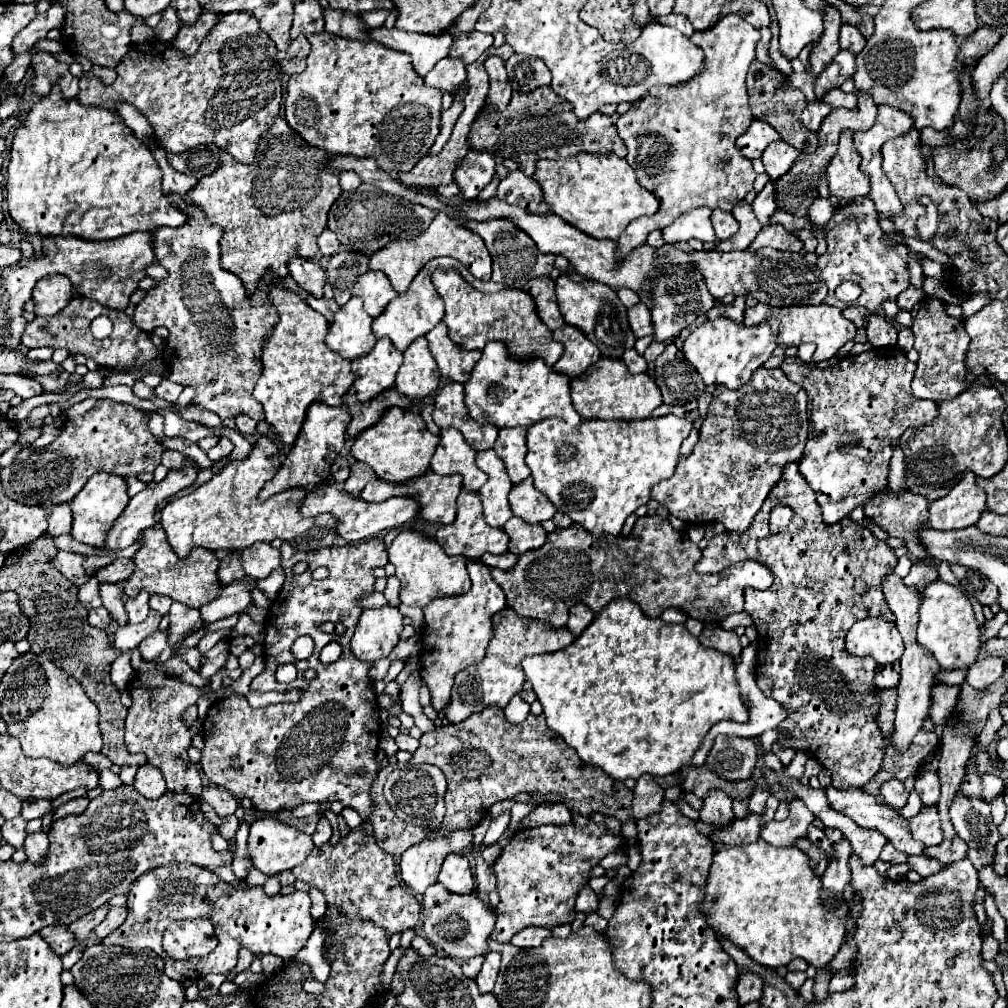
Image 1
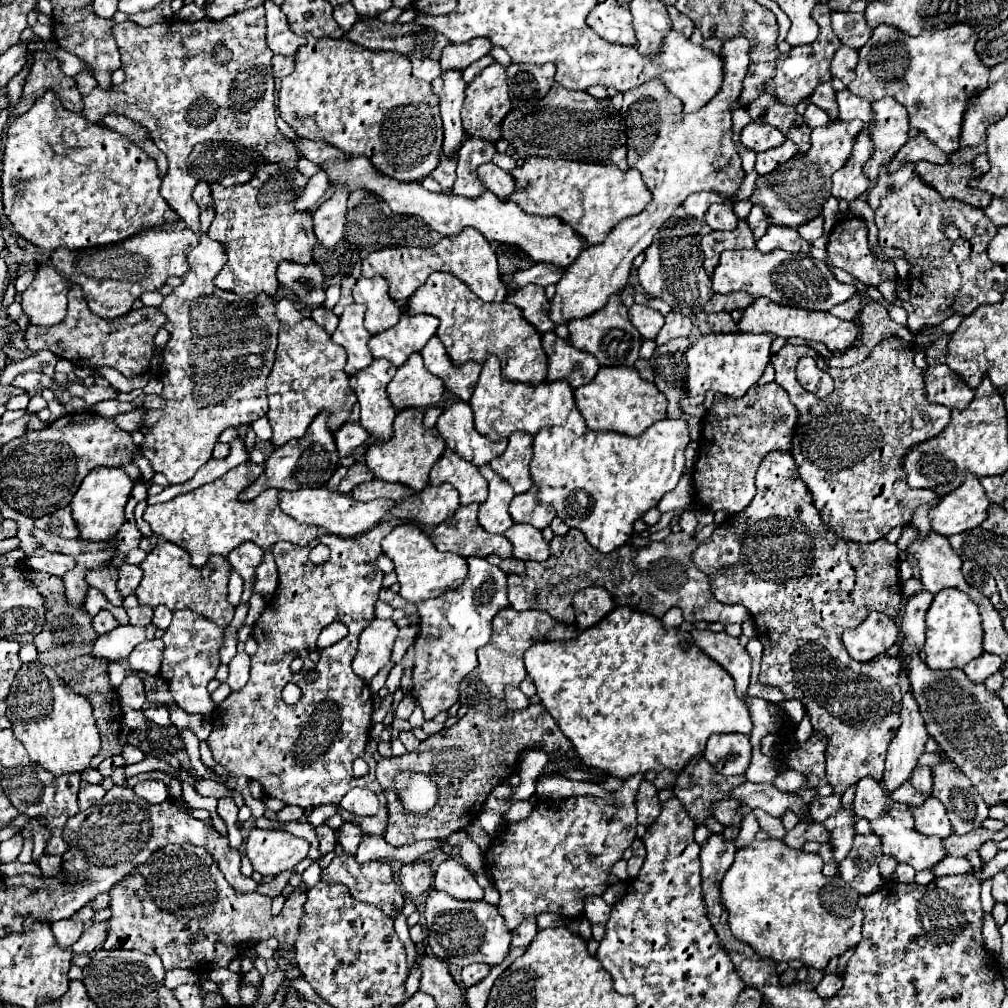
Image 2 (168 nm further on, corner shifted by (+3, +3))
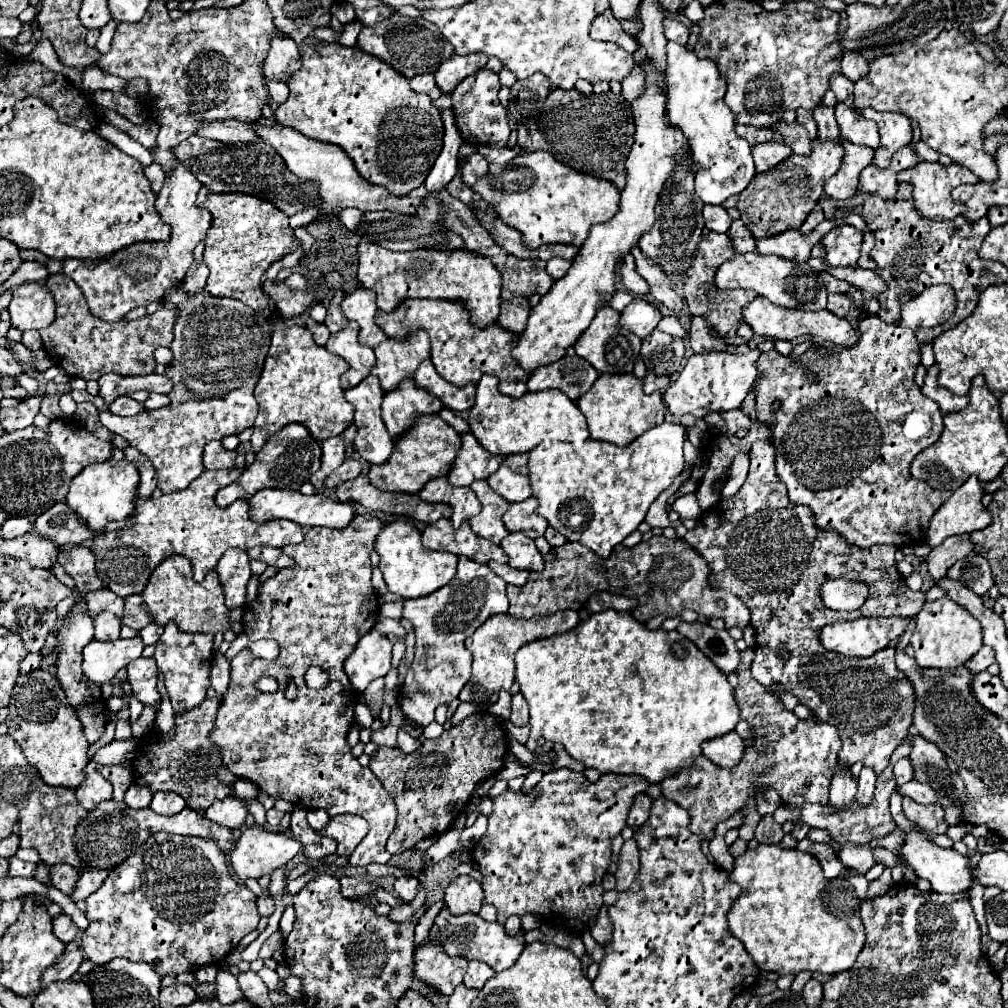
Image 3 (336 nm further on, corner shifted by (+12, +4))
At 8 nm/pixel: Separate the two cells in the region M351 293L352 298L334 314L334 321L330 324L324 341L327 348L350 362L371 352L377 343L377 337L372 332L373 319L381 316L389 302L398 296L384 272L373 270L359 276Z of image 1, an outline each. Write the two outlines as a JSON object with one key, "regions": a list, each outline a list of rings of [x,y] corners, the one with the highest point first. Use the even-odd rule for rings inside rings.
{"regions":[[[[373,270],[359,276],[351,293],[363,299],[364,310],[373,319],[381,316],[389,302],[398,296],[384,272]]],[[[352,296],[334,314],[325,344],[332,352],[337,352],[343,359],[352,362],[360,356],[371,352],[377,343],[372,332],[373,318],[364,310],[363,299]]]]}

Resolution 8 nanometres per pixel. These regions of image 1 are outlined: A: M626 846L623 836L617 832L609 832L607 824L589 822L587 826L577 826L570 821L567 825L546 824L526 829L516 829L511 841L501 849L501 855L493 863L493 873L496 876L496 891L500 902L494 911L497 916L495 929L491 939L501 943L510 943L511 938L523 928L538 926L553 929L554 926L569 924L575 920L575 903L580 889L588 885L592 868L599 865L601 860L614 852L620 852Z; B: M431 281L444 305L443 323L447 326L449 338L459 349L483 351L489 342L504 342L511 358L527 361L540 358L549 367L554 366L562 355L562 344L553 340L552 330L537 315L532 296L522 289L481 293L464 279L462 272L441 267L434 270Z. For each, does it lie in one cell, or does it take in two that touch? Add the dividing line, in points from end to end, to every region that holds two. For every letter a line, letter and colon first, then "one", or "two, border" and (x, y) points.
A: one
B: one

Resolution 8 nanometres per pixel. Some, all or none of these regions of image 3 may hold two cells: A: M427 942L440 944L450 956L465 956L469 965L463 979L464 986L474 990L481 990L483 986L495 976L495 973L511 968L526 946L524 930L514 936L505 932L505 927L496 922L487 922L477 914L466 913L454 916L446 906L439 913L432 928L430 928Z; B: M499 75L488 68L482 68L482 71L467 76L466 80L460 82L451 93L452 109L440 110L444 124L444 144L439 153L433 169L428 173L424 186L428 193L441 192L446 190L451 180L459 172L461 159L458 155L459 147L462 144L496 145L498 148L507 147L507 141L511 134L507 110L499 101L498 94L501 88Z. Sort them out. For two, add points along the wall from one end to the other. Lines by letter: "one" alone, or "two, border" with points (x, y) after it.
A: two, border (470, 961), (473, 959), (484, 961), (496, 972)
B: two, border (452, 109), (455, 126), (463, 143)

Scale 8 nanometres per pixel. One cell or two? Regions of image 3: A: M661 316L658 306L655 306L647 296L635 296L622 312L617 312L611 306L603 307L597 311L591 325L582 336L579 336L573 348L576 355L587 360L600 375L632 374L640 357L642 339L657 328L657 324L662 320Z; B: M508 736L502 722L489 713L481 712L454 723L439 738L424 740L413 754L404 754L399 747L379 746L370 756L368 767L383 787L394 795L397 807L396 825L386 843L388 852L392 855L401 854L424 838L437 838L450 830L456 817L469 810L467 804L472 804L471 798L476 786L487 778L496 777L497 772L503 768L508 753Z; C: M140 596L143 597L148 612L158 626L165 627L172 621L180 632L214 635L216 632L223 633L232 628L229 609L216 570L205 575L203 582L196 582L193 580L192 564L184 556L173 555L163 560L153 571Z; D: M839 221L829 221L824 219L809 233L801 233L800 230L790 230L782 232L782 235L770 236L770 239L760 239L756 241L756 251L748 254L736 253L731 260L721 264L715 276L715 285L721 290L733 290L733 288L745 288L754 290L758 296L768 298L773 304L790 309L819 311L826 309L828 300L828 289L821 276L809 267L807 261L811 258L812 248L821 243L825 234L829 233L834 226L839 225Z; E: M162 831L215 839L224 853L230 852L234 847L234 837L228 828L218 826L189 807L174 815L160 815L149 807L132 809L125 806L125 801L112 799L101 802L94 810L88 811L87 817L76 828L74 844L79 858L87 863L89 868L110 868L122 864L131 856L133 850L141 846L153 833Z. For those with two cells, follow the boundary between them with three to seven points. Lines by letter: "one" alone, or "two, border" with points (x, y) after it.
A: two, border (620, 312), (619, 323), (642, 338)
B: one
C: one
D: two, border (755, 251), (763, 254), (774, 254), (785, 259), (793, 259), (796, 262), (806, 262)
E: one

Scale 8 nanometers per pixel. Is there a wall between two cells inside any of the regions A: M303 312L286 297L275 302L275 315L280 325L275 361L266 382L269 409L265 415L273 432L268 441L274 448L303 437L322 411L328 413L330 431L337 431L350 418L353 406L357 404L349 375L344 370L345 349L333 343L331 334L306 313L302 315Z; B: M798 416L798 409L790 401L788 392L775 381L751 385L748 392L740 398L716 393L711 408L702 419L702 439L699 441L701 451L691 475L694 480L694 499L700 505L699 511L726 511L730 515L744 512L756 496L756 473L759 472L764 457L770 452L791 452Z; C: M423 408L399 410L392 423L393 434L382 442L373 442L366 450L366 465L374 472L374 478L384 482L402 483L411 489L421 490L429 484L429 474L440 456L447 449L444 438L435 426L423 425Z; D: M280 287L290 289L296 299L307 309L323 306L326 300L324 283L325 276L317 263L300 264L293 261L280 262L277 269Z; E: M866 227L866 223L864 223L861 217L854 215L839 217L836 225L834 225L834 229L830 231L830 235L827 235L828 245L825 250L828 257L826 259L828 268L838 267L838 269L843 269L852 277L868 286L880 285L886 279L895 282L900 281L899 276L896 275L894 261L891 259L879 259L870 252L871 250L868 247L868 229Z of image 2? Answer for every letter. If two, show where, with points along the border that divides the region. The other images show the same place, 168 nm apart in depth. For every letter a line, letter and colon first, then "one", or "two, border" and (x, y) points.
A: one
B: one
C: one
D: one
E: one

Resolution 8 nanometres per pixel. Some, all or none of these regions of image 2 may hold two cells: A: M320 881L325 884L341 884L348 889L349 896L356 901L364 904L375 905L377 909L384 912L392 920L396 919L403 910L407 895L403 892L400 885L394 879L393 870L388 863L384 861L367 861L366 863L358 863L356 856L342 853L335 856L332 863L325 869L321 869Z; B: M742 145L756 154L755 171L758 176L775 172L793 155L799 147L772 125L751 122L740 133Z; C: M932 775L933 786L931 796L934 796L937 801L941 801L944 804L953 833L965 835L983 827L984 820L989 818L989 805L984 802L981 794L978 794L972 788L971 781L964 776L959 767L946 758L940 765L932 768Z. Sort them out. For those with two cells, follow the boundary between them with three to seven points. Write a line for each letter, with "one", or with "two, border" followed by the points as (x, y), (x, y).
A: one
B: two, border (787, 138), (780, 144), (760, 151), (757, 154)
C: one

